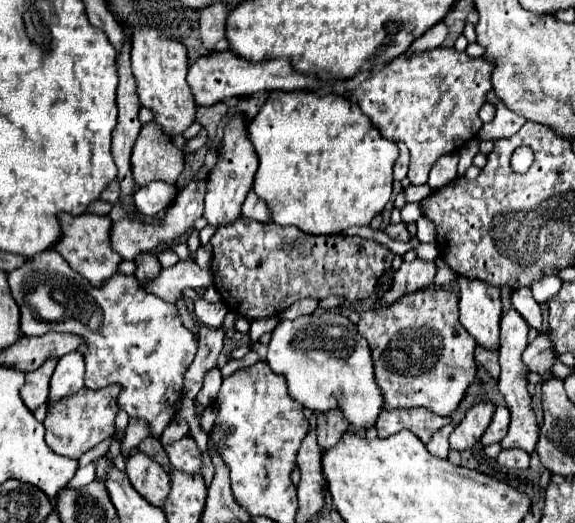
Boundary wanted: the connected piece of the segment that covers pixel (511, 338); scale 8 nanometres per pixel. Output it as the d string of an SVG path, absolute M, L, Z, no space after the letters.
M514 309L504 311L500 317L500 379L498 379L498 387L500 393L506 399L508 411L510 411L510 427L508 427L508 435L502 439L502 447L518 447L524 449L526 453L534 453L534 447L538 443L538 421L534 417L532 411L532 401L528 395L528 383L526 383L526 367L522 365L522 349L526 349L528 345L528 325L526 321L522 321L522 317L518 317L518 313L514 313Z

